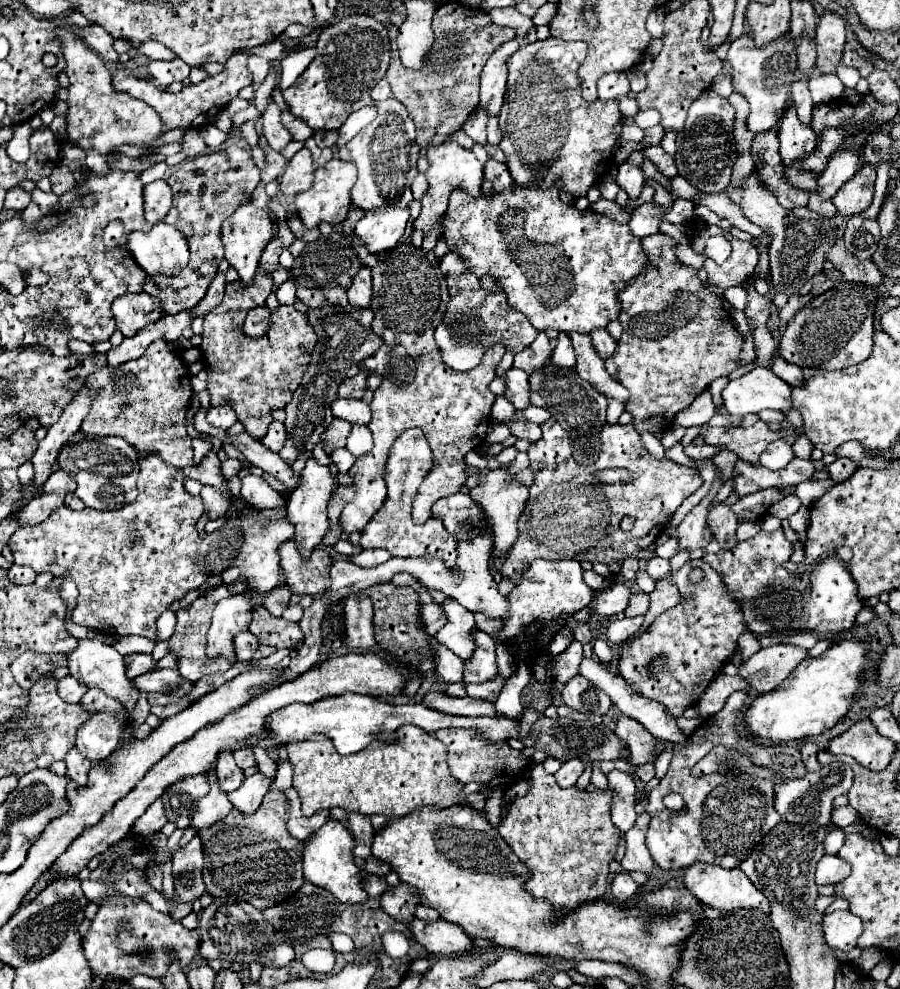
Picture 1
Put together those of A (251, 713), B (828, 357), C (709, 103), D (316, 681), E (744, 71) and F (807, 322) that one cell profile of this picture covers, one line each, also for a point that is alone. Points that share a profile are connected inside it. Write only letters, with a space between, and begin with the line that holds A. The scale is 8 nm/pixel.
A D
B F
C
E

